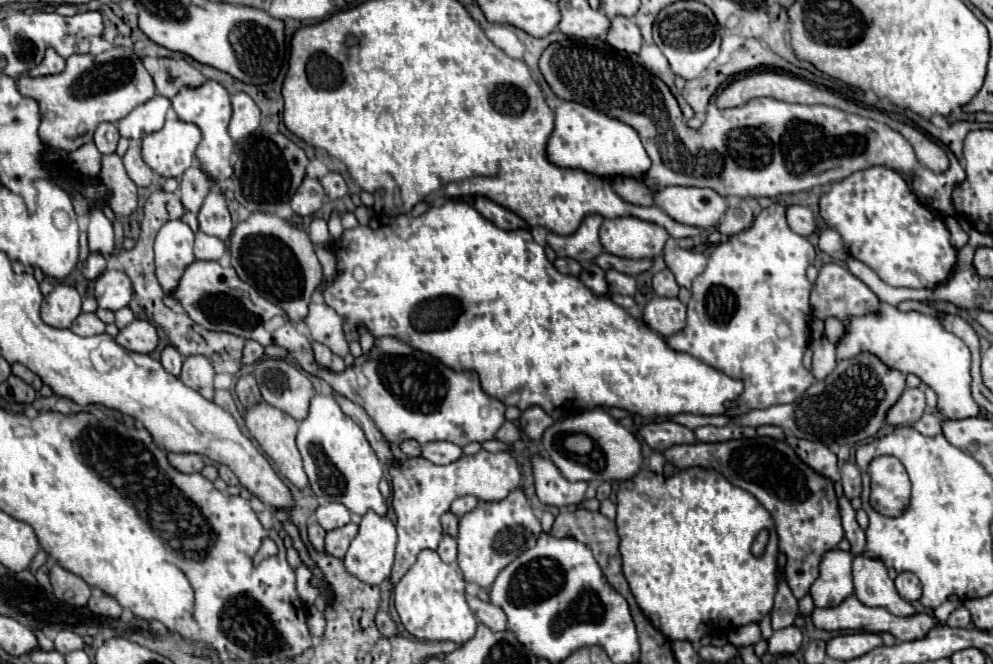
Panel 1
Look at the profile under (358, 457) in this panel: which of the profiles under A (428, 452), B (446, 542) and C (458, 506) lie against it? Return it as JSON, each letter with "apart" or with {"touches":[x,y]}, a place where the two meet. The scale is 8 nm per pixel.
{"A":"apart","B":"apart","C":"apart"}

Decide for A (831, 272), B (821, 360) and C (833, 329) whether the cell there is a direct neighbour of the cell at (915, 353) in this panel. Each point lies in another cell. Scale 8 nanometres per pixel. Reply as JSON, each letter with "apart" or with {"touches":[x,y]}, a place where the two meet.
{"A":{"touches":[864,315]},"B":{"touches":[836,352]},"C":{"touches":[842,336]}}

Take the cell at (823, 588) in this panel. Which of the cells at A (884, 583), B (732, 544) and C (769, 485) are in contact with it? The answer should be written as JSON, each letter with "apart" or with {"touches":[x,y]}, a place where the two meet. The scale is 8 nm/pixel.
{"A":{"touches":[852,575]},"B":"apart","C":{"touches":[819,567]}}

